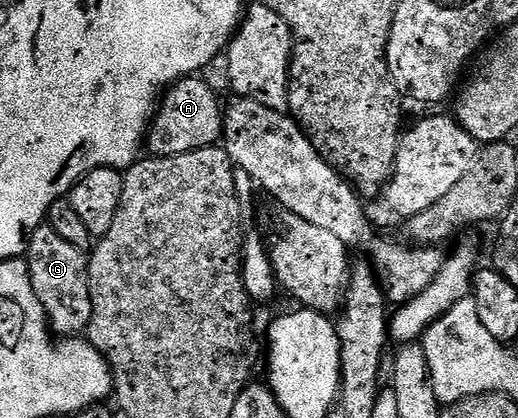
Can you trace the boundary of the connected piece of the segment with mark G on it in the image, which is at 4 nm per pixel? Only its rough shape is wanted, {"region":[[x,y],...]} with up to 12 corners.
{"region":[[28,236],[28,279],[56,336],[90,324],[85,251]]}

